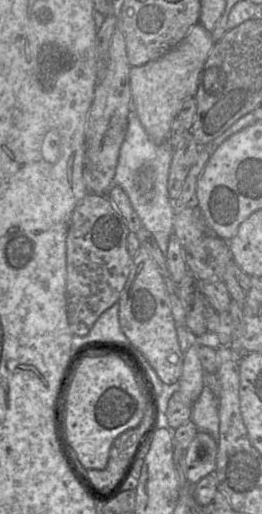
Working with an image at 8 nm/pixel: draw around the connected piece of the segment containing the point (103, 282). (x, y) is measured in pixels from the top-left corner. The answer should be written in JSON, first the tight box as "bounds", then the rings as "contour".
{"bounds":[66,193,132,336],"contour":[[[87,193],[74,208],[66,237],[66,311],[74,336],[87,335],[98,317],[118,303],[132,267],[132,258],[127,250],[129,233],[122,216],[107,195]]]}

